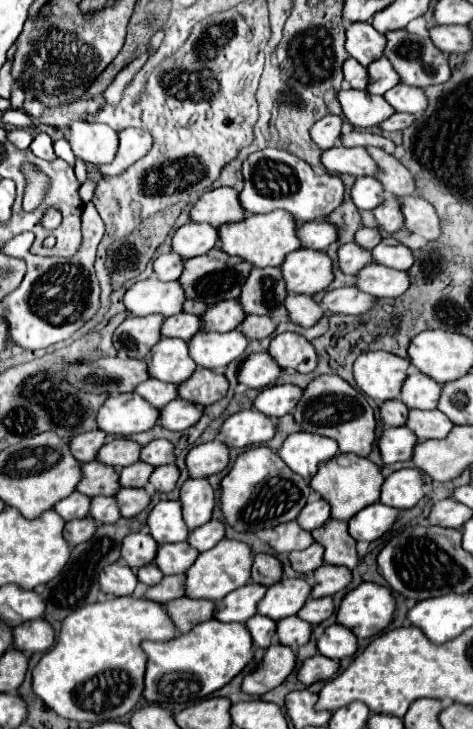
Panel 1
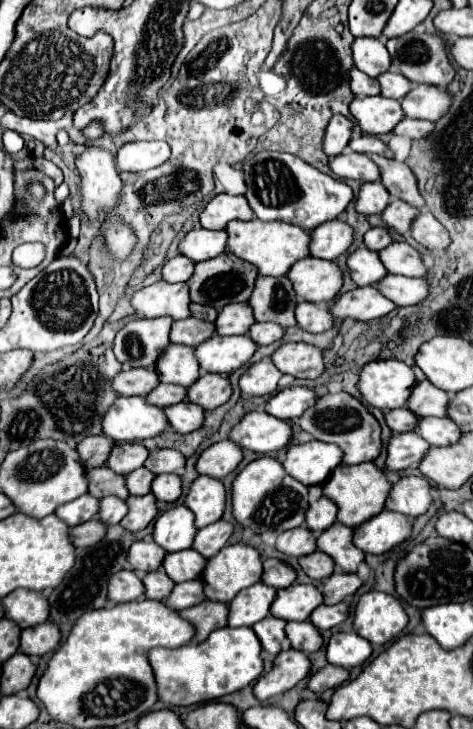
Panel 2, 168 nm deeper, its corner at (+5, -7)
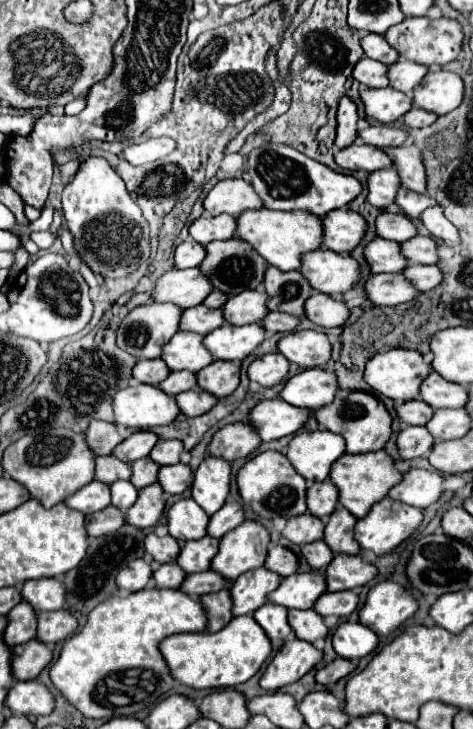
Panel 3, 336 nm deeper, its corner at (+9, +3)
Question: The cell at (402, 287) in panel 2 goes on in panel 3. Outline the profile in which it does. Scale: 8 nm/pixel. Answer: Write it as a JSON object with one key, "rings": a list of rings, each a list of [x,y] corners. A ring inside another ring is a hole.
{"rings":[[[407,266],[403,270],[403,276],[411,282],[415,282],[415,286],[419,286],[421,292],[433,290],[435,286],[439,286],[443,282],[443,272],[439,266]]]}

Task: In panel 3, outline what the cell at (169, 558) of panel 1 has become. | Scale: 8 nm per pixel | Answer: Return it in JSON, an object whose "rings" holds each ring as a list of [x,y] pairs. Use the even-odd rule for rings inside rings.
{"rings":[[[205,536],[201,540],[193,542],[183,542],[181,544],[181,554],[177,558],[177,564],[187,572],[205,572],[211,568],[211,560],[217,554],[217,538]]]}

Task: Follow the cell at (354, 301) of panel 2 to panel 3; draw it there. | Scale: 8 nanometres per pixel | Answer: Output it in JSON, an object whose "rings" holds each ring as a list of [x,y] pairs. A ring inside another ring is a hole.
{"rings":[[[373,274],[365,290],[375,306],[397,306],[419,296],[419,290],[403,274]]]}

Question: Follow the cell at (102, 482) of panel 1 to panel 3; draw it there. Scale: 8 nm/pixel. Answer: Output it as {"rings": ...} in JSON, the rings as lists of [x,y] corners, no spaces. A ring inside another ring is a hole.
{"rings":[[[113,454],[111,456],[97,456],[95,462],[97,462],[95,480],[99,480],[99,482],[113,484],[115,480],[129,480],[131,478],[131,466],[121,462]]]}

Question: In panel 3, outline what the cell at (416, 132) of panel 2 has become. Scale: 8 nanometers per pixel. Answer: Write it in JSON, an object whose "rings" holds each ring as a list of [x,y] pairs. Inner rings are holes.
{"rings":[[[411,108],[405,116],[403,116],[403,122],[405,126],[409,128],[423,128],[423,126],[431,126],[439,116],[433,114],[433,112],[427,112],[427,110],[421,110],[421,108]]]}

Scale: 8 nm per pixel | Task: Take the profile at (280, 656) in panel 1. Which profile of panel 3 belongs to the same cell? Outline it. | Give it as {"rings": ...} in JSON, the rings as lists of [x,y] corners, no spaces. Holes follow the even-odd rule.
{"rings":[[[299,638],[285,642],[263,672],[261,688],[275,692],[287,684],[293,684],[303,678],[311,668],[315,668],[321,660],[323,652],[317,650],[313,644]]]}

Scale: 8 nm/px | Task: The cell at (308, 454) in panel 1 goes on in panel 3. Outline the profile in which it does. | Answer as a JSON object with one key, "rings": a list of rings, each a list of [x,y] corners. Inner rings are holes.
{"rings":[[[329,430],[301,432],[289,442],[287,458],[305,480],[325,480],[331,464],[345,452],[343,436]]]}

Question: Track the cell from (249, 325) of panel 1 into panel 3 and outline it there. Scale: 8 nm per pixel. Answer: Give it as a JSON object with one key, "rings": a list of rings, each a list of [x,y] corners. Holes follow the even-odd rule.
{"rings":[[[271,312],[261,324],[265,326],[267,332],[293,332],[299,324],[299,318],[285,312]]]}

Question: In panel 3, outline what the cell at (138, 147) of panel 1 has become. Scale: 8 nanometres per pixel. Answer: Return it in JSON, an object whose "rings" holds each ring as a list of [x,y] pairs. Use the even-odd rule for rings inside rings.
{"rings":[[[153,138],[153,140],[141,142],[141,144],[127,146],[123,150],[123,156],[129,164],[137,166],[137,164],[147,164],[147,162],[155,162],[159,158],[165,158],[175,148],[177,148],[177,144],[171,138]]]}

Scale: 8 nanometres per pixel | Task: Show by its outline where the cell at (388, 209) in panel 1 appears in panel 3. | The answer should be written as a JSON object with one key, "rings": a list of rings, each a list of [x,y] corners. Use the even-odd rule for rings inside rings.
{"rings":[[[399,188],[399,194],[397,194],[397,200],[395,200],[401,210],[409,216],[409,218],[419,218],[419,214],[429,208],[429,206],[435,206],[437,202],[427,196],[427,194],[417,194],[417,192],[411,192],[407,188]]]}

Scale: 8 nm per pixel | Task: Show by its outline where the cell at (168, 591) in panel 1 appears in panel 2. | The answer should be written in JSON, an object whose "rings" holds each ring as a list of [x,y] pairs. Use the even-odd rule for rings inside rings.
{"rings":[[[189,580],[189,582],[181,582],[175,584],[175,588],[171,590],[171,594],[163,600],[163,604],[171,610],[183,610],[189,606],[195,606],[199,602],[203,602],[203,584],[201,580]]]}

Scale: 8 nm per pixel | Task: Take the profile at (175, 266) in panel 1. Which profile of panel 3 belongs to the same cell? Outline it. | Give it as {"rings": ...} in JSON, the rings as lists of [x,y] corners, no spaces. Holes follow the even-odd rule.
{"rings":[[[185,240],[175,248],[175,268],[193,268],[199,266],[203,262],[203,258],[207,256],[205,246],[201,246],[195,240]]]}

